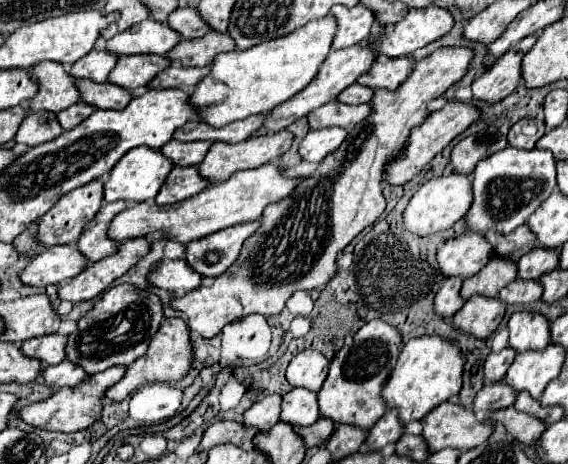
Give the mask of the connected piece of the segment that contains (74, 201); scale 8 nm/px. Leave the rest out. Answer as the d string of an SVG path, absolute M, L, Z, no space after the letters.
M91 181L91 185L83 185L79 189L73 189L71 193L63 195L57 203L55 209L51 209L51 213L45 213L45 217L41 217L39 227L37 227L37 235L35 241L43 247L55 247L55 245L75 245L83 227L95 217L95 213L99 211L103 203L103 183L101 181Z

